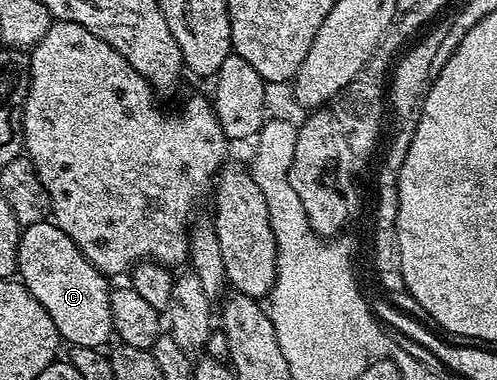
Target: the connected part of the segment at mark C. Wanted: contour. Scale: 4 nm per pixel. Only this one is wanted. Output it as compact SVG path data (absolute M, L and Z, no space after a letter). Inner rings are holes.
M53 221L37 222L21 231L16 274L28 292L40 300L44 312L52 316L52 324L56 324L63 343L102 348L112 338L112 286L106 283L109 282L107 275L100 273Z

